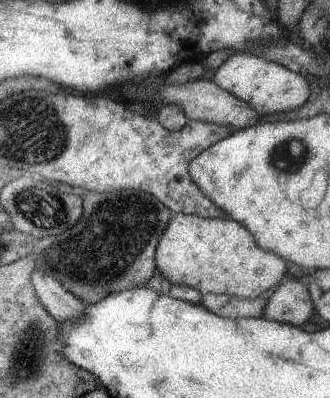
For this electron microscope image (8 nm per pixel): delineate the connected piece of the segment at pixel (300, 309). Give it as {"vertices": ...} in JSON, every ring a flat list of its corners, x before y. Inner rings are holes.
{"vertices":[[292,278,281,283,264,302,262,316,279,323,303,325,313,313,312,296,304,279]]}

